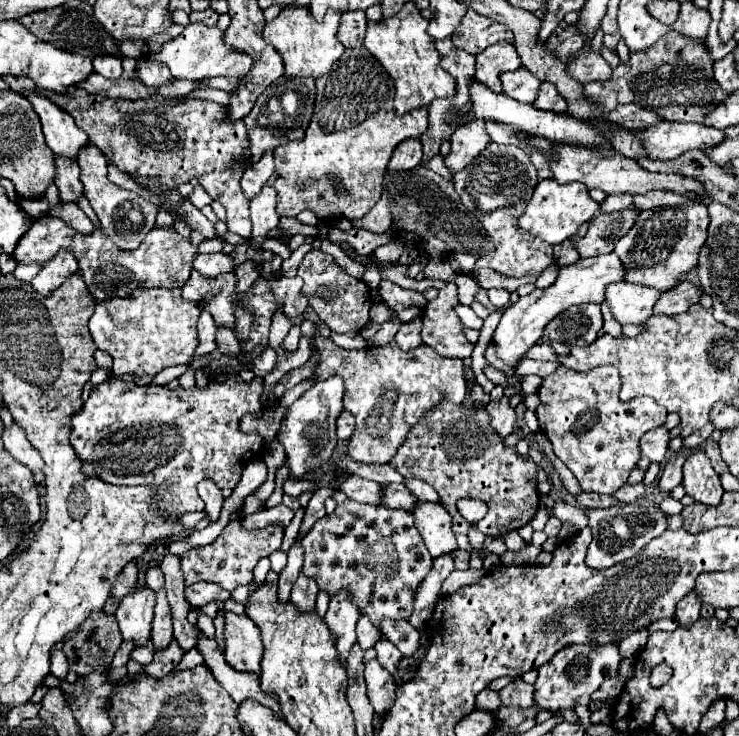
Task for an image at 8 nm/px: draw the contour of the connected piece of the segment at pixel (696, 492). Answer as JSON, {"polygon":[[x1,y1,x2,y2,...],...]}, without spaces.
{"polygon":[[695,452,687,458,683,466,683,486,695,502,707,506,717,506,721,502,723,490,719,474,711,468,711,462,705,452]]}

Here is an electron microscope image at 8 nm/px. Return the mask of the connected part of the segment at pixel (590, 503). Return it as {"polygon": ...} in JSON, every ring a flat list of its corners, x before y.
{"polygon":[[581,492,577,496,573,496,577,500,577,504,581,508,611,508,611,506,619,506,621,502,615,496,609,494,593,494,593,492]]}

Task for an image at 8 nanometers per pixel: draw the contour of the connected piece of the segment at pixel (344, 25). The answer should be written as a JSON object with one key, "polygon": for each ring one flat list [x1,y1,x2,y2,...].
{"polygon":[[348,11,341,14,337,38,346,49,361,48,365,38,367,18,362,11]]}

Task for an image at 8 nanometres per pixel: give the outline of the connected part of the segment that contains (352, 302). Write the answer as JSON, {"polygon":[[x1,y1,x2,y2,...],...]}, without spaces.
{"polygon":[[313,248,305,254,303,262,299,264,299,272,303,278,303,294,309,300,309,306,319,314,319,318,331,328,331,332,347,334,347,332,359,332,369,322,369,310,371,310,371,298,369,288,363,280,353,278,347,274,333,256]]}

